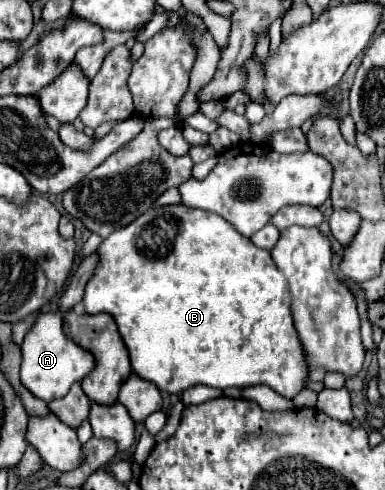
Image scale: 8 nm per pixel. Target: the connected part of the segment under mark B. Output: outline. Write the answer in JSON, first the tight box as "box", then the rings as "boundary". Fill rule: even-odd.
{"box":[84,203,308,399],"boundary":[[[182,203],[178,205],[168,205],[168,207],[154,207],[140,215],[136,221],[126,225],[120,231],[114,231],[108,239],[102,241],[98,247],[100,253],[100,265],[96,269],[96,275],[88,281],[86,285],[86,295],[84,295],[84,311],[86,313],[110,313],[120,329],[120,335],[130,351],[130,361],[132,369],[136,375],[142,379],[148,379],[158,385],[160,391],[168,393],[182,393],[188,387],[202,384],[216,389],[226,389],[226,387],[252,387],[258,383],[266,383],[272,387],[276,393],[280,393],[286,399],[294,399],[304,387],[308,379],[308,359],[304,357],[304,347],[300,347],[300,339],[294,329],[294,319],[292,319],[292,309],[290,309],[290,291],[288,291],[288,281],[286,277],[278,271],[276,263],[272,261],[272,255],[266,249],[256,247],[248,237],[240,235],[226,219],[222,219],[216,213],[206,213],[202,209],[190,209]],[[174,377],[172,385],[168,385],[168,379]]]}

